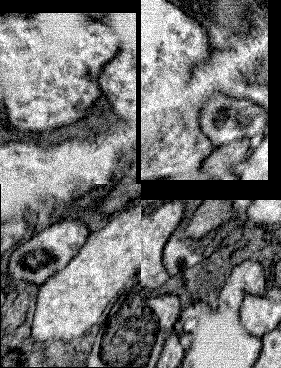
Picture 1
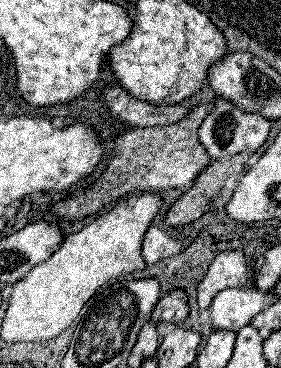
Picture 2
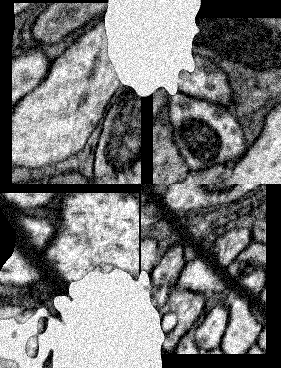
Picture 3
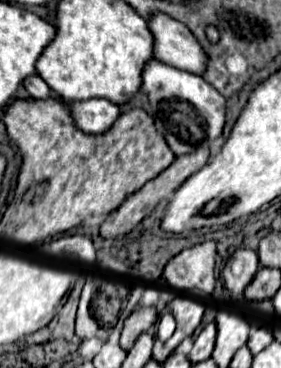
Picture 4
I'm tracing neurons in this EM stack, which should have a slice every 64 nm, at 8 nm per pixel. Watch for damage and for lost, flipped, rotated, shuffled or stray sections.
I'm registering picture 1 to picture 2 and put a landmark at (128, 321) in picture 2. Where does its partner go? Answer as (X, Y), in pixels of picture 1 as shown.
(147, 333)

